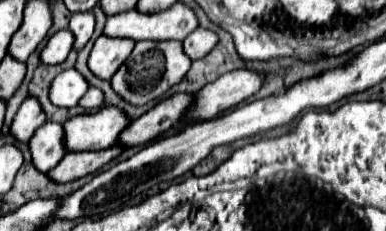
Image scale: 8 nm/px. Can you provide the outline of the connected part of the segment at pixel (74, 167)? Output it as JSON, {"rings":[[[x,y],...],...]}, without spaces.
{"rings":[[[113,145],[105,151],[83,151],[83,153],[69,153],[65,155],[57,167],[53,167],[47,177],[53,183],[69,183],[75,179],[81,179],[85,175],[97,173],[103,165],[107,165],[111,159],[115,159],[123,149]]]}

